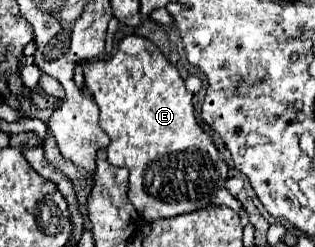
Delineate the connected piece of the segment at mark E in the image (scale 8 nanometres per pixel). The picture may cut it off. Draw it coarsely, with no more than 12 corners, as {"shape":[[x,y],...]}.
{"shape":[[126,35],[84,65],[146,219],[242,211],[192,93]]}

